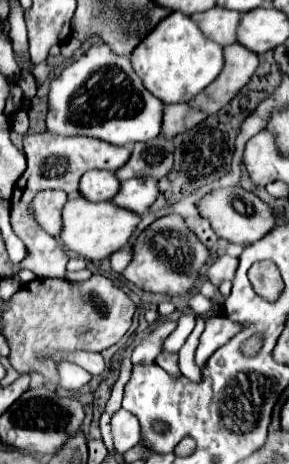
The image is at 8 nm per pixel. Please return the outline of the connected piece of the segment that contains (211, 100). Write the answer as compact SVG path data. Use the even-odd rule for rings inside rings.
M230 44L224 48L224 68L220 76L204 90L196 100L188 100L190 108L200 108L206 114L214 114L224 108L236 92L248 84L258 66L258 56L248 52L240 44Z

